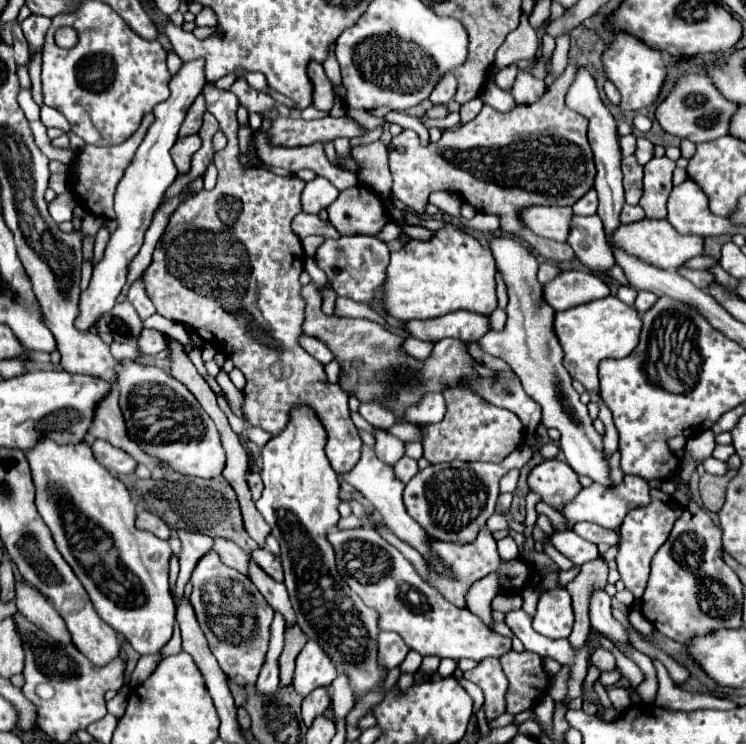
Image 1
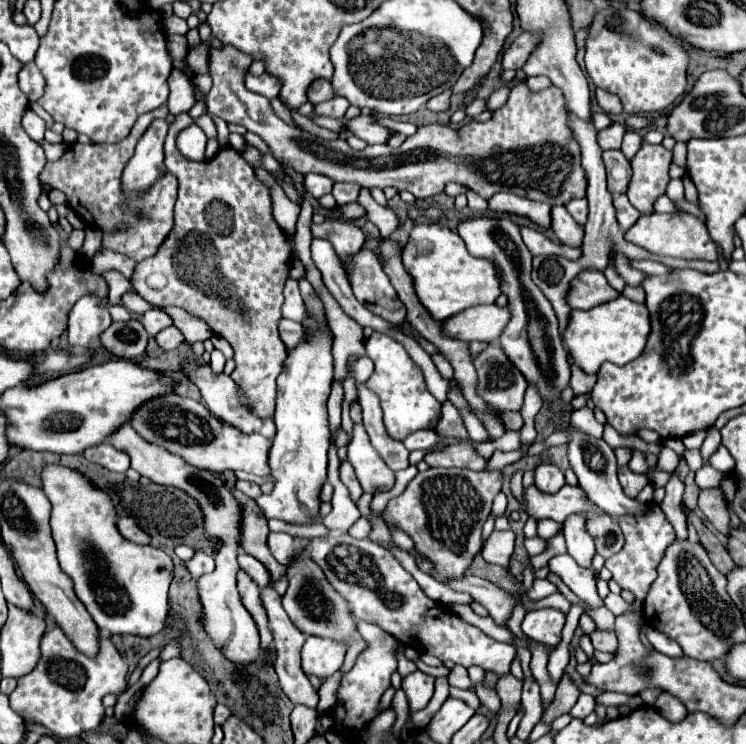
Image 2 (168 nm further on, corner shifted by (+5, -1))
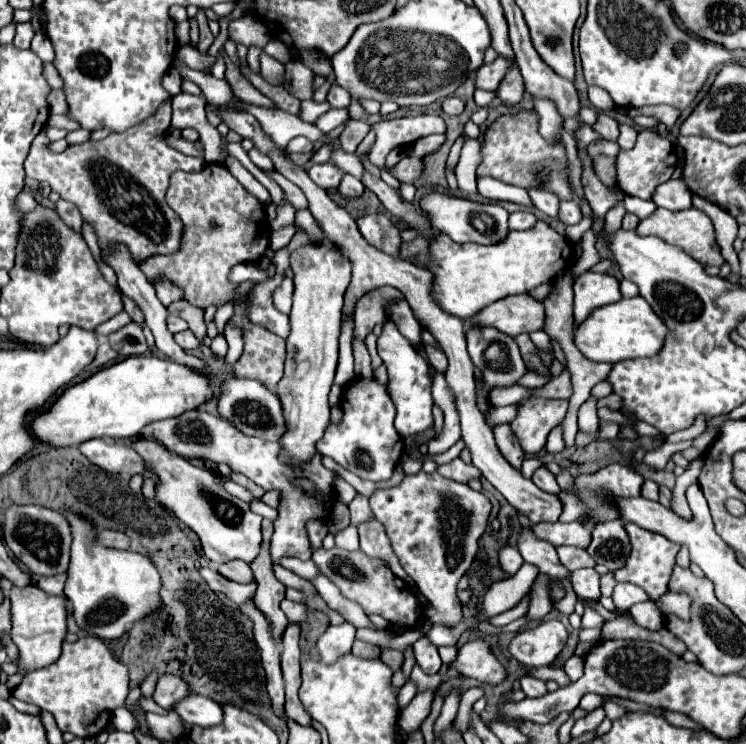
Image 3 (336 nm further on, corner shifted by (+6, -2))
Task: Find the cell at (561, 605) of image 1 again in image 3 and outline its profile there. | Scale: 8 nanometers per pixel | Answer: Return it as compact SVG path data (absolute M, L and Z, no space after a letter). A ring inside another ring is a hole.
M560 620L540 622L532 630L520 632L510 642L510 652L526 666L548 666L566 646L568 632Z

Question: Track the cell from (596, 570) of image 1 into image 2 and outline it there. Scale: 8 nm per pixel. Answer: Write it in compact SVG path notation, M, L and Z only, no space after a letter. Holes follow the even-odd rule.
M563 677L563 679L559 681L559 685L557 685L555 699L553 699L553 703L547 707L547 711L543 713L541 721L543 721L543 723L553 723L559 715L569 713L571 707L575 705L577 697L579 697L579 689L575 687L575 683L569 681L569 677Z

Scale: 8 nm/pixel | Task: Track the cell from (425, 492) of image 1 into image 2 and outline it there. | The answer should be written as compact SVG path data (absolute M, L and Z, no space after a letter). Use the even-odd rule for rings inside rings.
M427 469L409 481L407 489L391 499L383 511L383 521L413 539L413 551L433 563L431 577L439 583L461 579L473 557L481 551L481 529L491 513L491 503L501 491L501 471L467 469Z

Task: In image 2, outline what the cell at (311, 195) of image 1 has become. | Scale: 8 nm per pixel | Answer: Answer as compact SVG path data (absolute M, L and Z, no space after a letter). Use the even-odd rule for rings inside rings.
M307 173L307 175L305 175L305 189L307 189L315 199L331 193L333 183L335 183L333 179L329 179L329 177L325 177L325 175L319 175L319 173Z

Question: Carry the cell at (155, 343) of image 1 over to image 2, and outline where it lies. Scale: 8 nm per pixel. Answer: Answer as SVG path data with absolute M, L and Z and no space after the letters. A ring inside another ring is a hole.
M167 327L167 329L163 329L155 339L157 339L157 343L159 343L165 351L175 349L175 347L179 347L179 345L185 341L183 333L181 333L177 327Z

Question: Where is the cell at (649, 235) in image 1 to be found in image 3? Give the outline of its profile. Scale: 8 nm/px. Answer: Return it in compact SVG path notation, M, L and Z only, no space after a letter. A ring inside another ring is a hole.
M658 208L652 216L640 220L640 224L636 226L634 232L638 232L638 236L658 236L658 238L666 240L668 244L682 248L686 254L690 254L700 264L722 266L722 262L724 262L720 248L716 244L716 238L714 238L714 226L712 226L710 218L696 208L688 208L688 210L680 210L680 212L670 212L670 210Z

